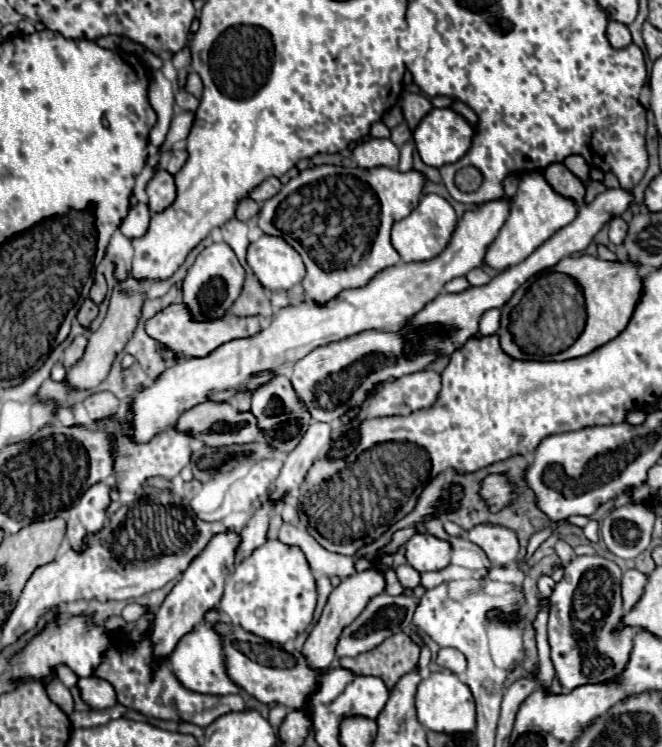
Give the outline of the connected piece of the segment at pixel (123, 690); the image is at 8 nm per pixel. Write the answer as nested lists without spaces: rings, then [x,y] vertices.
[[[120,630],[112,632],[112,646],[104,652],[102,662],[94,668],[96,678],[102,678],[112,684],[116,690],[118,704],[132,708],[148,718],[160,718],[160,720],[174,720],[174,722],[190,722],[200,728],[206,728],[212,724],[218,716],[228,712],[240,712],[246,708],[242,696],[212,696],[212,694],[200,694],[192,692],[182,686],[182,682],[172,674],[168,666],[168,658],[156,660],[150,640],[150,630],[142,634],[142,640],[130,642],[122,640]]]

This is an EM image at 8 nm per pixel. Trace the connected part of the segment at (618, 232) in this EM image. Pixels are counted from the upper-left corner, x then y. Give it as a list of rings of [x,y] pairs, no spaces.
[[[614,218],[610,222],[610,242],[622,244],[626,238],[626,232],[628,232],[628,224],[622,218]]]

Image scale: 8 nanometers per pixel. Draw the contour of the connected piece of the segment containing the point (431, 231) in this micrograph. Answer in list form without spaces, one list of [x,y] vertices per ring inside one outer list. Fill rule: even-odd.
[[[426,194],[426,196],[422,196],[420,204],[406,218],[398,220],[392,226],[392,246],[396,248],[396,252],[400,254],[400,258],[404,262],[430,260],[446,248],[446,244],[456,228],[456,222],[458,222],[458,216],[456,216],[454,208],[442,196]]]

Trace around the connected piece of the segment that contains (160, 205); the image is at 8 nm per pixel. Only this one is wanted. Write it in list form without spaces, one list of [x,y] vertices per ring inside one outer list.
[[[158,170],[152,180],[146,186],[148,192],[148,206],[150,212],[162,212],[176,200],[176,186],[174,186],[174,176],[168,174],[166,170]]]

